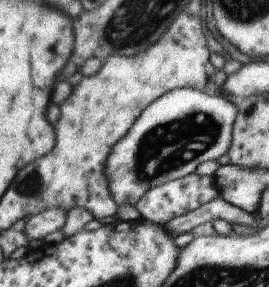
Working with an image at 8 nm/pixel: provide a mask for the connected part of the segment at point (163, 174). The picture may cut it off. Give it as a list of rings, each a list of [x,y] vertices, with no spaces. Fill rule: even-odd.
[[[189,87],[178,88],[157,100],[154,100],[131,125],[128,133],[111,147],[107,155],[106,177],[108,189],[116,205],[136,206],[136,202],[153,187],[162,185],[167,181],[180,179],[195,173],[197,166],[207,160],[217,160],[230,149],[232,132],[238,110],[229,99],[223,95],[205,94],[205,92]]]

